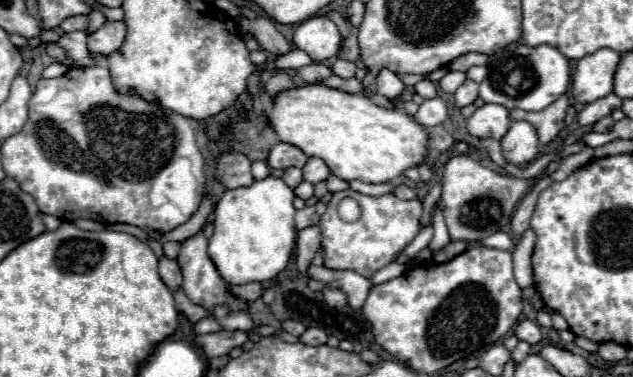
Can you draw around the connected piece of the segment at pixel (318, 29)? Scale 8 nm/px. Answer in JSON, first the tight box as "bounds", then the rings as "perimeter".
{"bounds":[294,17,342,61],"perimeter":[[[312,17],[294,33],[294,45],[302,51],[306,51],[314,61],[324,61],[334,55],[338,55],[342,37],[338,27],[324,17]]]}

